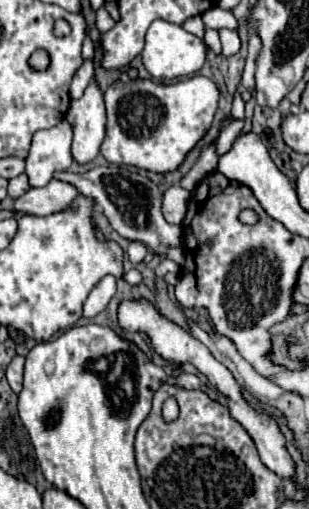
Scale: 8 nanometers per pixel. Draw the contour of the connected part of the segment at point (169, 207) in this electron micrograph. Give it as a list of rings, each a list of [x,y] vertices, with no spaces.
[[[170,186],[164,194],[162,202],[162,214],[168,224],[182,224],[186,216],[186,208],[190,202],[190,192],[182,186]]]

